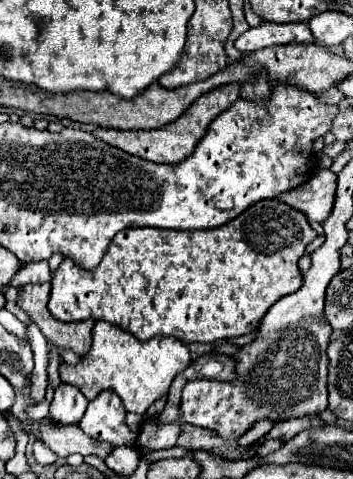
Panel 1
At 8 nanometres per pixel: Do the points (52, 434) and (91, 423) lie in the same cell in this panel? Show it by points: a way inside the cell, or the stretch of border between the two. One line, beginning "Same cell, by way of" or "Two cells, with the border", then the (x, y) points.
Two cells, with the border (78, 422), (79, 427), (83, 430), (83, 433), (86, 433), (89, 437), (95, 438), (96, 440), (107, 442), (108, 444), (111, 444), (114, 448)

